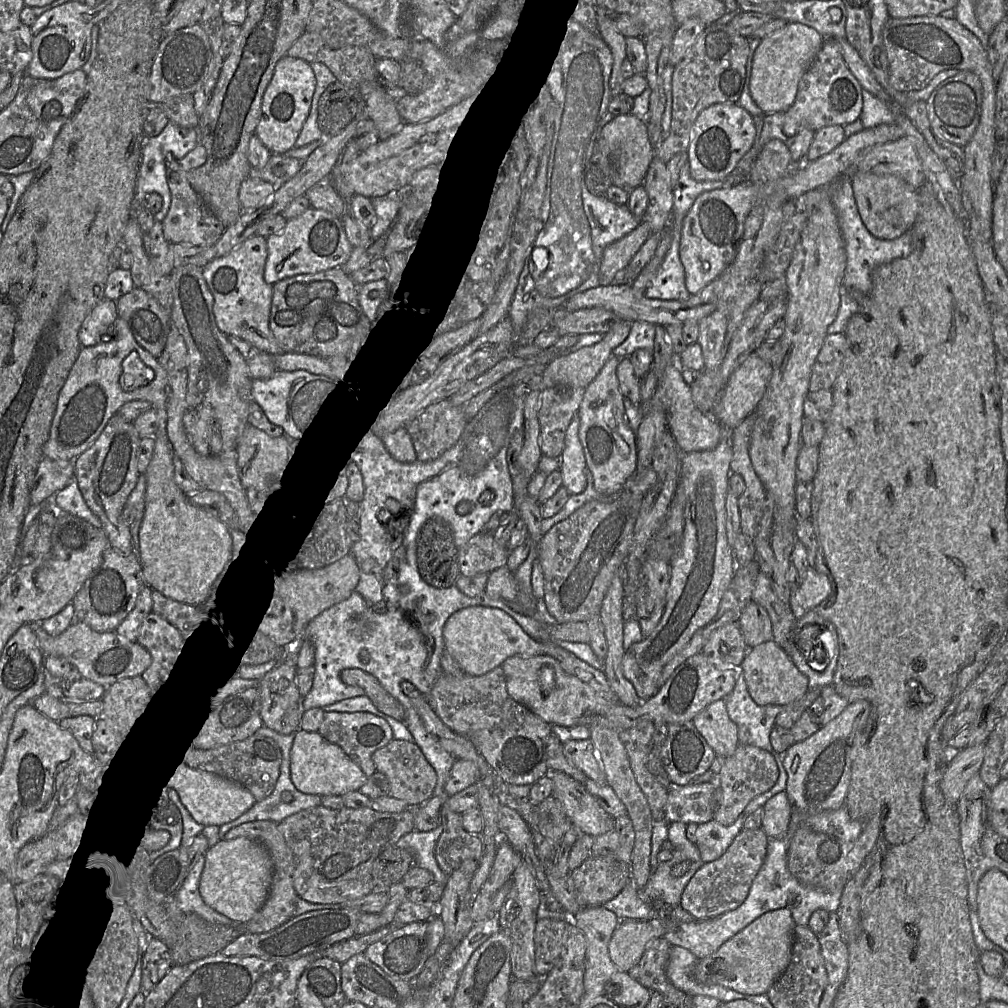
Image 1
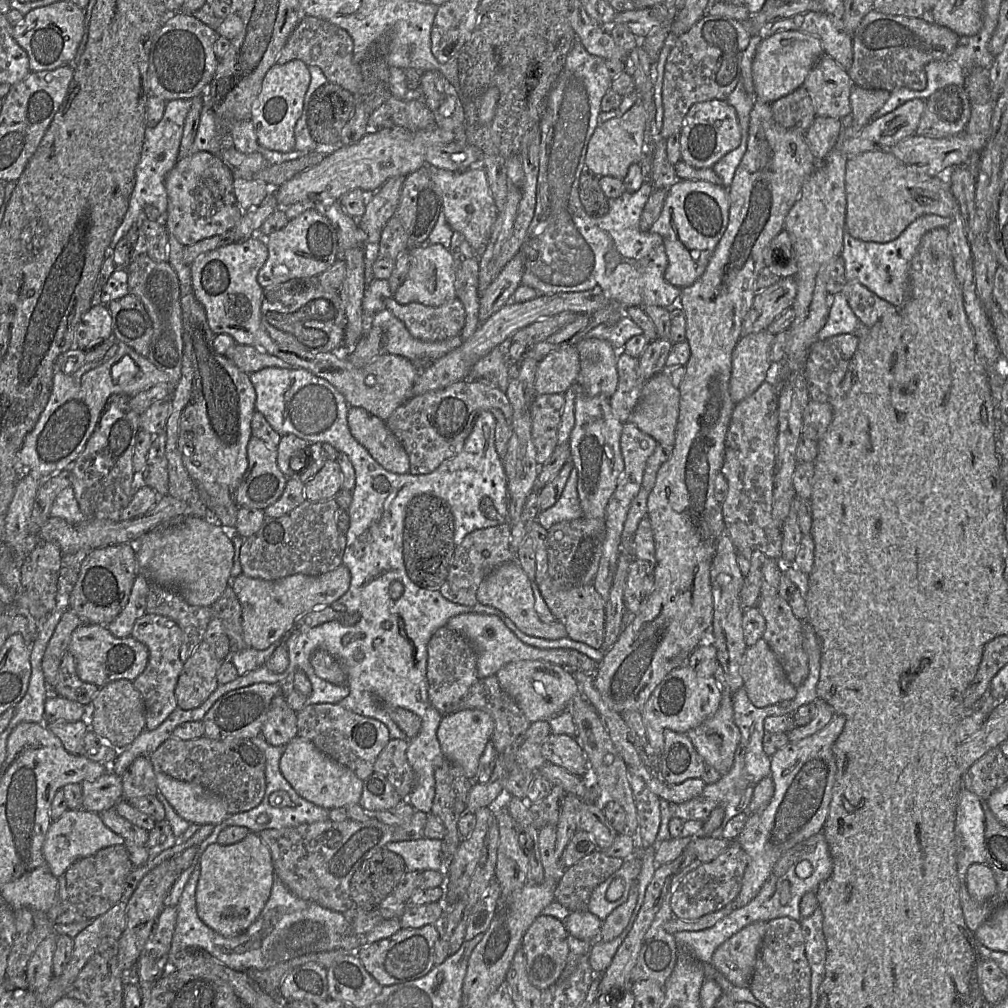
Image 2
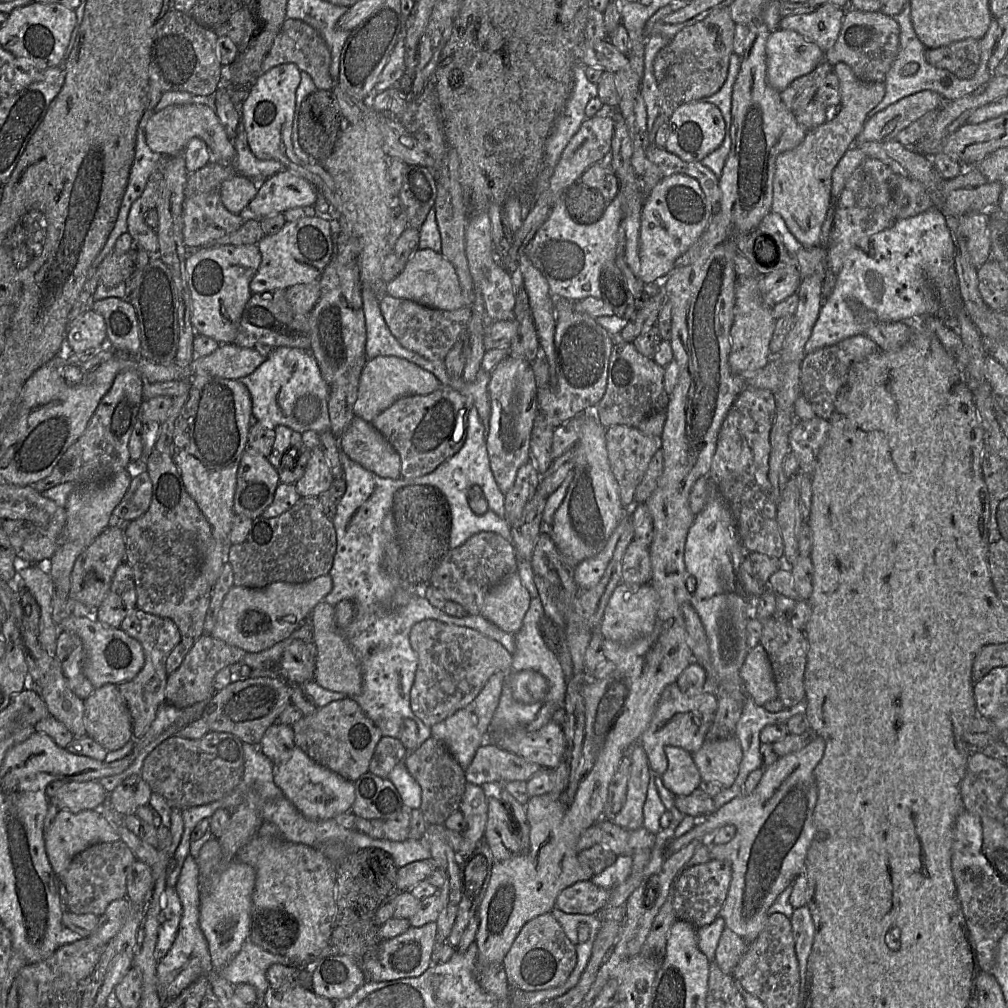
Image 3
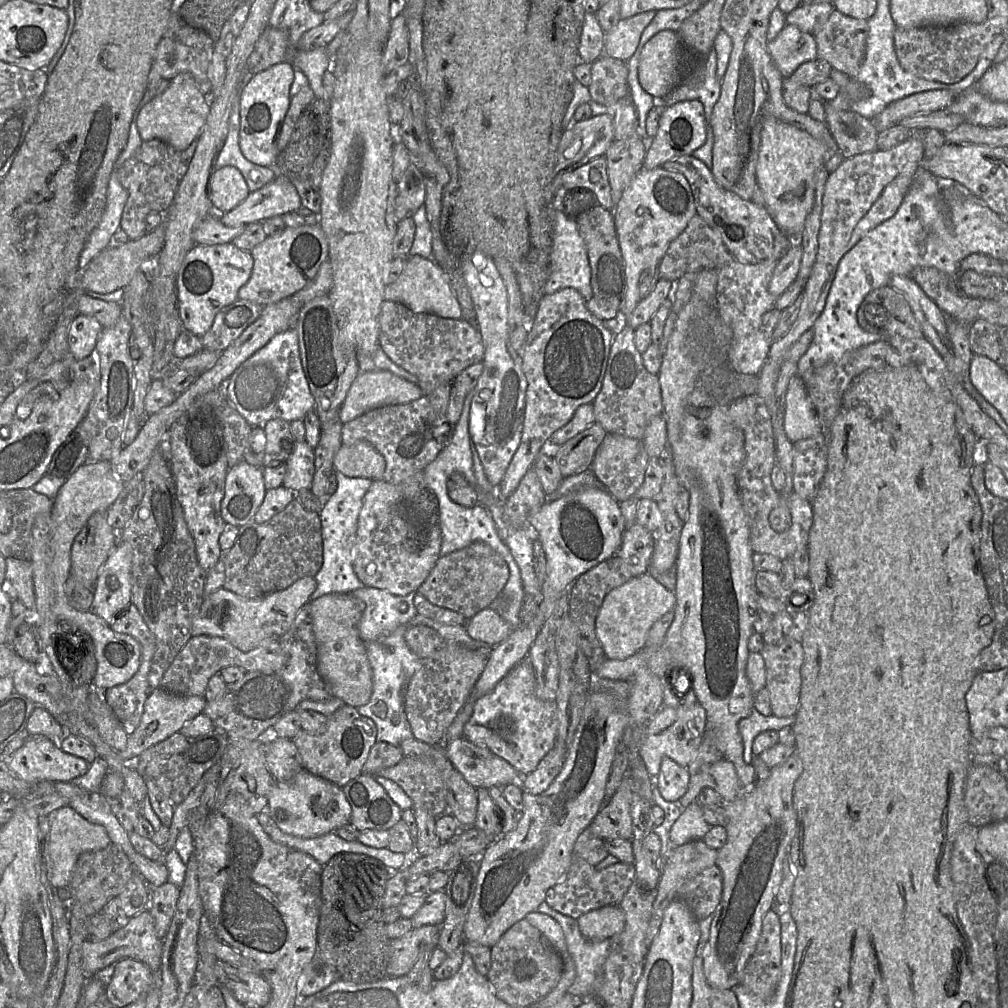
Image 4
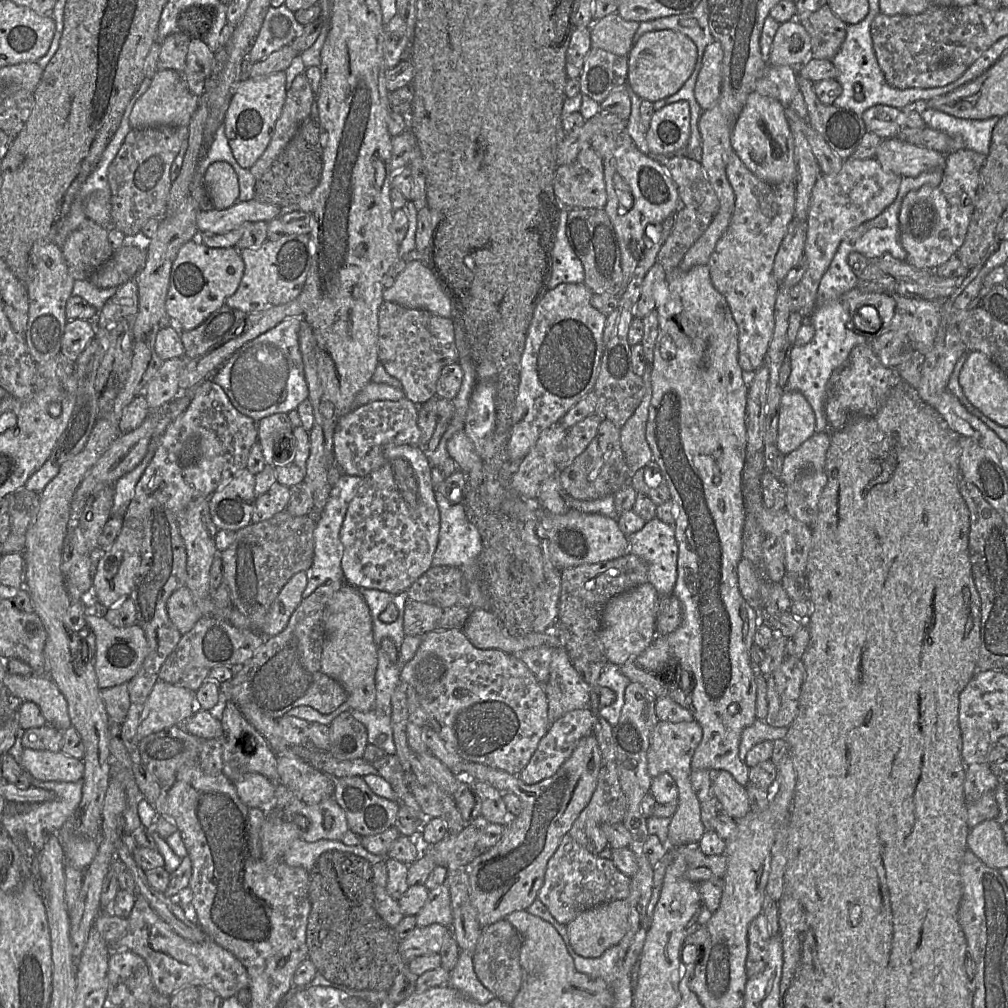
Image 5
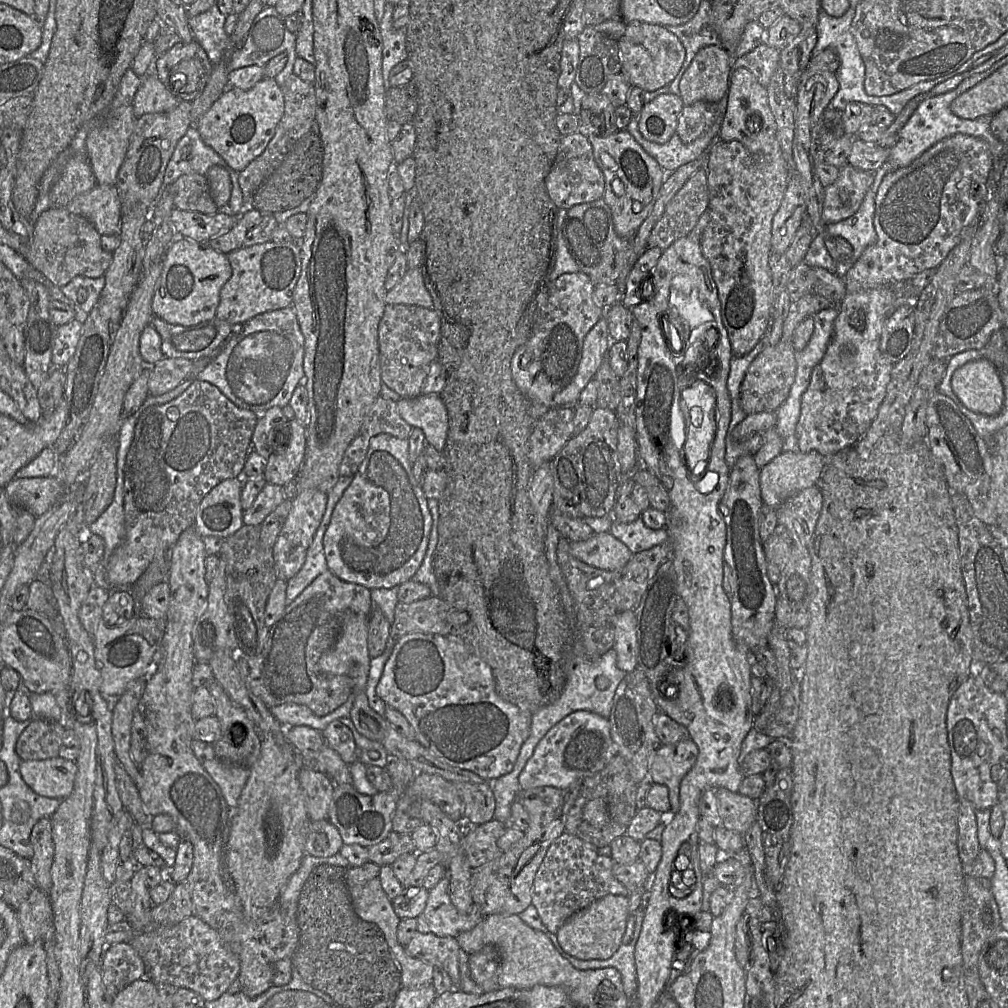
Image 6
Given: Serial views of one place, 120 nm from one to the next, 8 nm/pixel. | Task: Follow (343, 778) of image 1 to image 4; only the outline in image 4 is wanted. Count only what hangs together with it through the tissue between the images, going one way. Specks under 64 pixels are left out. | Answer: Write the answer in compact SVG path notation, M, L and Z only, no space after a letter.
M300 769L288 782L275 781L268 795L269 816L284 833L302 838L318 837L350 823L351 807L342 787L305 769Z

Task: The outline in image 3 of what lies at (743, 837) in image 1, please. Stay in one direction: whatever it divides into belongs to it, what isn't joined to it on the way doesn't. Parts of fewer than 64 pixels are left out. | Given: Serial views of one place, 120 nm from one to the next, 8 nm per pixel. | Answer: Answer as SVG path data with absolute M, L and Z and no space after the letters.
M710 860L681 871L674 882L673 909L676 918L696 928L711 924L726 900L731 878L731 863L727 860Z

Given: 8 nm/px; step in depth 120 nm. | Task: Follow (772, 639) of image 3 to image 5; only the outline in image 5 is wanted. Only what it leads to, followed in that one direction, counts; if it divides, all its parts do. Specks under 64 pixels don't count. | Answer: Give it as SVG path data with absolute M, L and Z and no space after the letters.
M786 655L766 678L768 709L764 721L773 727L789 727L798 713L804 680L802 659Z

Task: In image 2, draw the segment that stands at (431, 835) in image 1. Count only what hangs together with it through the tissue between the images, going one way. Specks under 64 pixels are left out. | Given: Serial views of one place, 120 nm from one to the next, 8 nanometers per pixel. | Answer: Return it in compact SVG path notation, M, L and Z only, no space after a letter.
M423 837L417 840L388 842L385 848L403 858L406 871L444 872L445 860L441 855L441 844L441 840Z

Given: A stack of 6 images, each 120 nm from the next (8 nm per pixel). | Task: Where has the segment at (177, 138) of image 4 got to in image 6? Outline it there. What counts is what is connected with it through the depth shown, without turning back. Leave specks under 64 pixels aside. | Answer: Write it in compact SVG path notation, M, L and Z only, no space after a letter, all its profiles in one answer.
M155 64L154 69L149 67L147 72L140 77L142 81L133 101L133 112L136 118L144 114L170 111L181 101L173 96L159 80Z

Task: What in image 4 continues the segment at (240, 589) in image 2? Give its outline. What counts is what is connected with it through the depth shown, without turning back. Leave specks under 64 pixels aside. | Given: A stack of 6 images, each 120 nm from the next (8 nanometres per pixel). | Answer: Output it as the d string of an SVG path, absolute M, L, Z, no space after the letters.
M306 576L283 590L256 599L248 599L225 588L220 588L204 598L198 614L192 621L192 635L222 637L242 651L250 651L286 633L300 608L311 600L316 586L316 580Z

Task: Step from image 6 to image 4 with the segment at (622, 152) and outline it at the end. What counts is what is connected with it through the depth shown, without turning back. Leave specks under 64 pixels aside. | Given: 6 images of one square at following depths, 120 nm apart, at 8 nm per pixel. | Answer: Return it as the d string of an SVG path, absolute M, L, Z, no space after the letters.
M643 167L611 211L627 282L625 299L617 317L626 324L627 317L640 301L638 284L641 274L655 272L670 243L685 230L697 210L692 189L683 174L662 167L651 170Z

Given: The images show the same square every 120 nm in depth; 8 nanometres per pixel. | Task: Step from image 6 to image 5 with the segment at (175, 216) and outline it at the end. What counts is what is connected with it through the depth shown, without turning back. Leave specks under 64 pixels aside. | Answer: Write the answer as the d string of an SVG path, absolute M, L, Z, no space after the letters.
M256 199L237 202L225 210L200 209L197 214L197 228L200 233L224 234L244 223L270 222L281 217L281 207L261 203Z

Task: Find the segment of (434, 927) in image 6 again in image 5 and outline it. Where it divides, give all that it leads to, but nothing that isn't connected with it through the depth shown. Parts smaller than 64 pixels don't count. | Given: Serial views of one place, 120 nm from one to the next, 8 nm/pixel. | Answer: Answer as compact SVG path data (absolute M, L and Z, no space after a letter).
M446 883L429 890L423 908L416 915L416 924L418 927L440 924L451 928L452 903Z

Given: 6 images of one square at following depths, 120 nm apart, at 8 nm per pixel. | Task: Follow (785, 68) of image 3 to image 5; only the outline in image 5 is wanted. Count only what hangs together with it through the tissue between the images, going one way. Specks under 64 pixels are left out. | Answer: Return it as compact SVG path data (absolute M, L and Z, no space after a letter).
M796 19L781 23L772 41L768 62L771 65L799 67L811 55L811 37Z

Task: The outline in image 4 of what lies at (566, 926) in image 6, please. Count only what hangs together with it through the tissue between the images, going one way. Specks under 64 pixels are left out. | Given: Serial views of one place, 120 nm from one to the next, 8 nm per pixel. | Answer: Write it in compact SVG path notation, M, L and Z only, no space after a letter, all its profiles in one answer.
M619 904L591 910L576 919L580 932L586 940L610 939L625 927L625 913Z

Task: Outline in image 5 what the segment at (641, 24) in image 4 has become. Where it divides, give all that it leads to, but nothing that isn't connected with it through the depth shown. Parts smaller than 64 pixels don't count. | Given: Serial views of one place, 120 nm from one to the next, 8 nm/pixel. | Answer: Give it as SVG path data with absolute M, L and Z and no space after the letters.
M618 12L594 21L591 25L592 47L627 56L640 23L623 19Z

